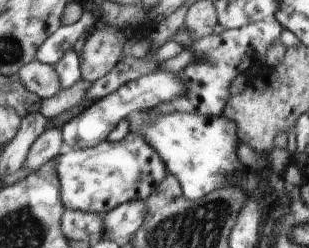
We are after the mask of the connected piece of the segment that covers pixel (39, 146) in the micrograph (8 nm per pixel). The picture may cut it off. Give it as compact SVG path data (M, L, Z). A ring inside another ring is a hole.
M46 129L29 149L29 155L25 159L24 169L27 174L37 171L44 163L55 159L65 149L63 133L61 129Z

